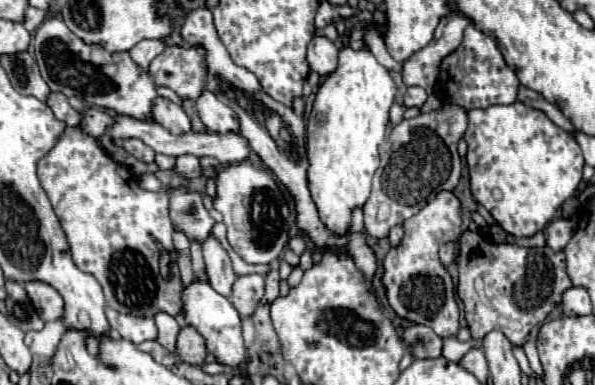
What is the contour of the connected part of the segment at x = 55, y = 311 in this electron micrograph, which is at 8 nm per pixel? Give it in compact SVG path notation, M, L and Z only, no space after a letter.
M26 282L26 292L44 322L62 320L64 316L64 300L62 296L46 282Z

